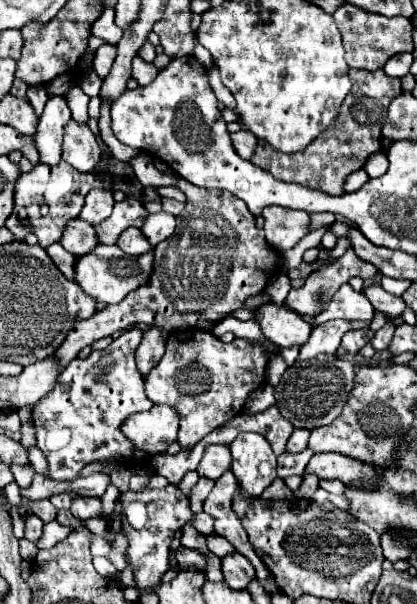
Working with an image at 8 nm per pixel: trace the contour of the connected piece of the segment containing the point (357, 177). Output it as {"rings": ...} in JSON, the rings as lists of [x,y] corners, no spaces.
{"rings":[[[363,168],[353,172],[346,180],[344,185],[345,192],[357,191],[368,179],[369,176]]]}

